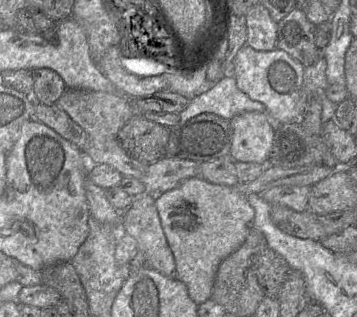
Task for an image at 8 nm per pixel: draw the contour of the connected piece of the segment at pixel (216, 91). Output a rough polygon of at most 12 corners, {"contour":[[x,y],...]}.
{"contour":[[227,75],[192,98],[179,113],[184,124],[201,113],[230,120],[266,108],[237,87]]}

